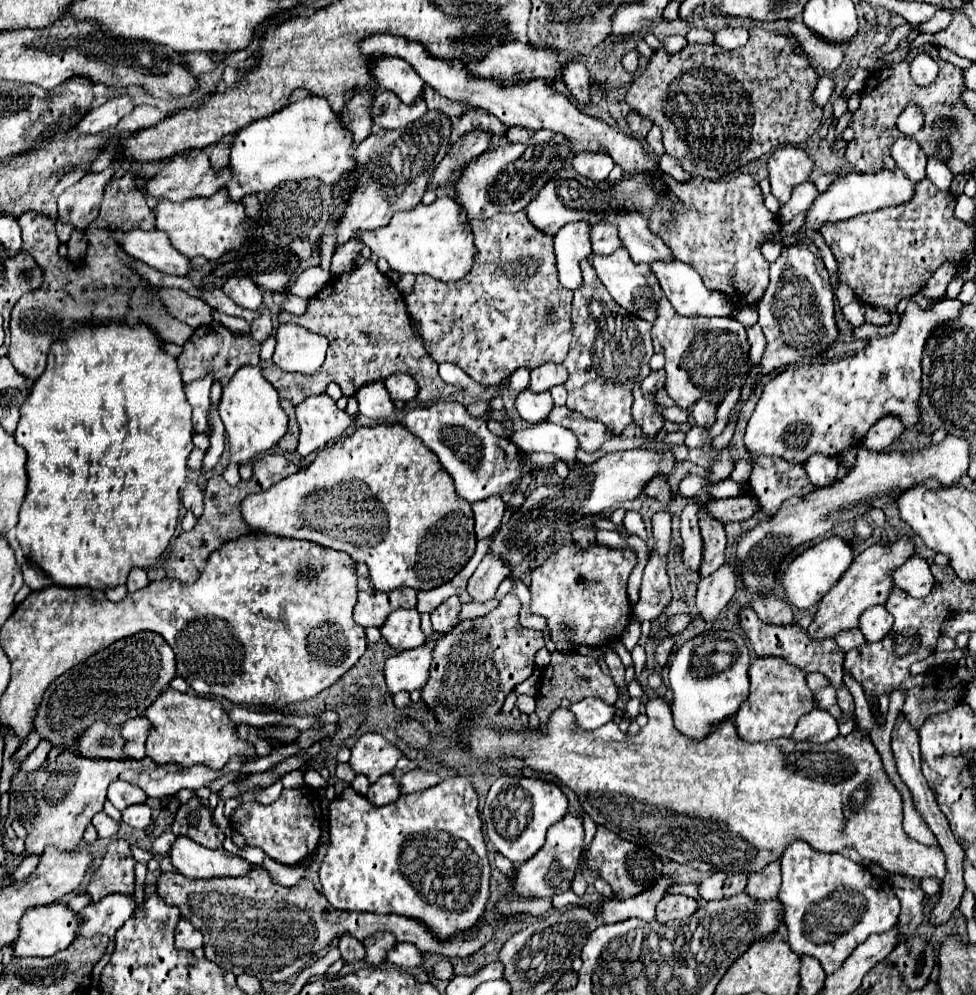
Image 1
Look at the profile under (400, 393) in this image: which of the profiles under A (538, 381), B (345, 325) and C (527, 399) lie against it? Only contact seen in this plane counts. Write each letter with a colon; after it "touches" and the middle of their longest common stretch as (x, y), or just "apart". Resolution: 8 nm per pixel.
A: apart
B: touches (408, 375)
C: apart

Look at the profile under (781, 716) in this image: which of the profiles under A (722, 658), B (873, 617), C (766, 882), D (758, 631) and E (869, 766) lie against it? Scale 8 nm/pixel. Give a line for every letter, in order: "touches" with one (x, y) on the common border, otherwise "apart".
A: touches (749, 689)
B: apart
C: apart
D: touches (784, 661)
E: touches (757, 741)

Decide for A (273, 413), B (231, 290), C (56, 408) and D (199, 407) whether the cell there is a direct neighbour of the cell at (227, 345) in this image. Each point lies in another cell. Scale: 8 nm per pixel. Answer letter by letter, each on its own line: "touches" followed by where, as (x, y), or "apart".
A: touches (241, 367)
B: apart
C: touches (177, 366)
D: touches (204, 375)

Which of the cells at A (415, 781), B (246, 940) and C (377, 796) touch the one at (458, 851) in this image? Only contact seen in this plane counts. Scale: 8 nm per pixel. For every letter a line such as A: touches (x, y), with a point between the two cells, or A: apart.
A: touches (423, 789)
B: touches (387, 914)
C: touches (381, 805)

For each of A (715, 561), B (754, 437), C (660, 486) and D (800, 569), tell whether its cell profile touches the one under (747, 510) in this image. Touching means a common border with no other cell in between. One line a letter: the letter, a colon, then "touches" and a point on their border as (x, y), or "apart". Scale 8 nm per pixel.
A: touches (709, 515)
B: apart
C: apart
D: apart

